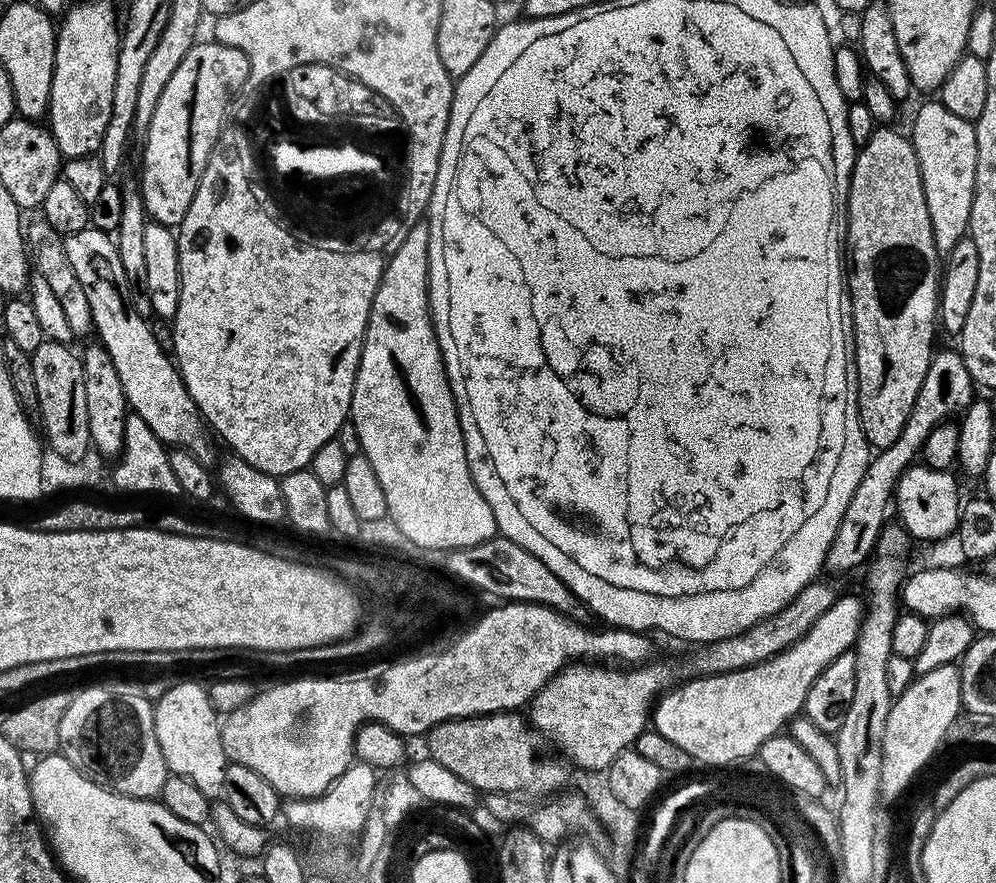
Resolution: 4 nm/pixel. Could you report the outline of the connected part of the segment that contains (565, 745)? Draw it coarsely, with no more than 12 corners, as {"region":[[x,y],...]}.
{"region":[[569,663],[527,719],[606,770],[677,683],[670,665]]}

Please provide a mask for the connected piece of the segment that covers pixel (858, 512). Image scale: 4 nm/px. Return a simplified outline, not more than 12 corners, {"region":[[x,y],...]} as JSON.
{"region":[[937,351],[894,446],[869,459],[825,573],[871,557],[900,476],[974,385],[959,351]]}

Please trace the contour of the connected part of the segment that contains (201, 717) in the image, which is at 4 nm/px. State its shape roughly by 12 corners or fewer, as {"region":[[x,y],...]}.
{"region":[[195,679],[155,697],[169,773],[223,797],[222,716]]}

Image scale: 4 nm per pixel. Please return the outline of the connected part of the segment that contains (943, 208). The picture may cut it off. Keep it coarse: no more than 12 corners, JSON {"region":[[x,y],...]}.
{"region":[[932,98],[910,139],[934,246],[968,236],[976,125]]}

